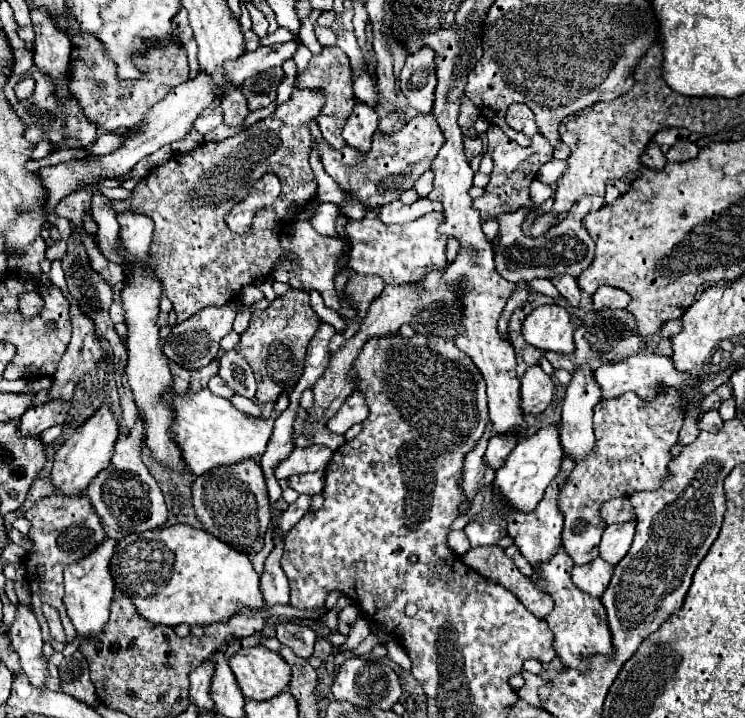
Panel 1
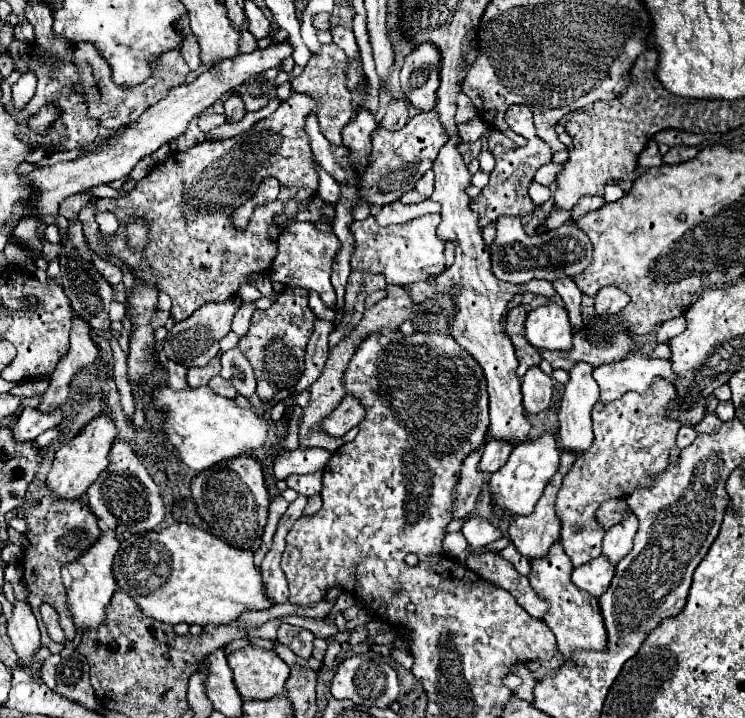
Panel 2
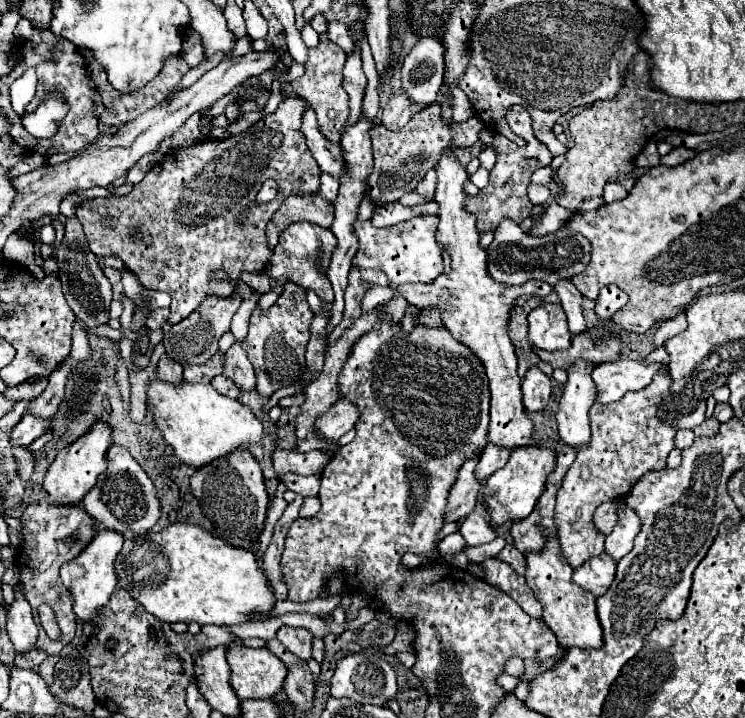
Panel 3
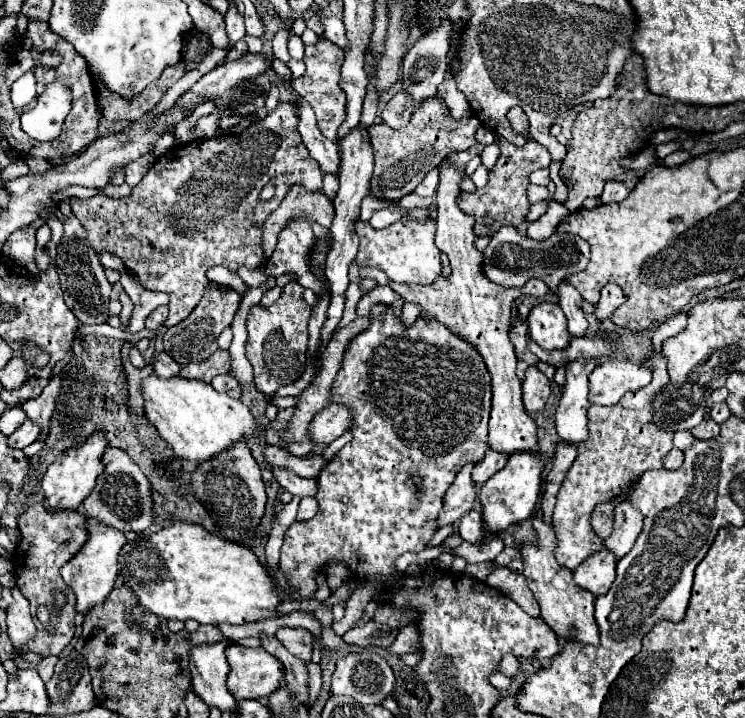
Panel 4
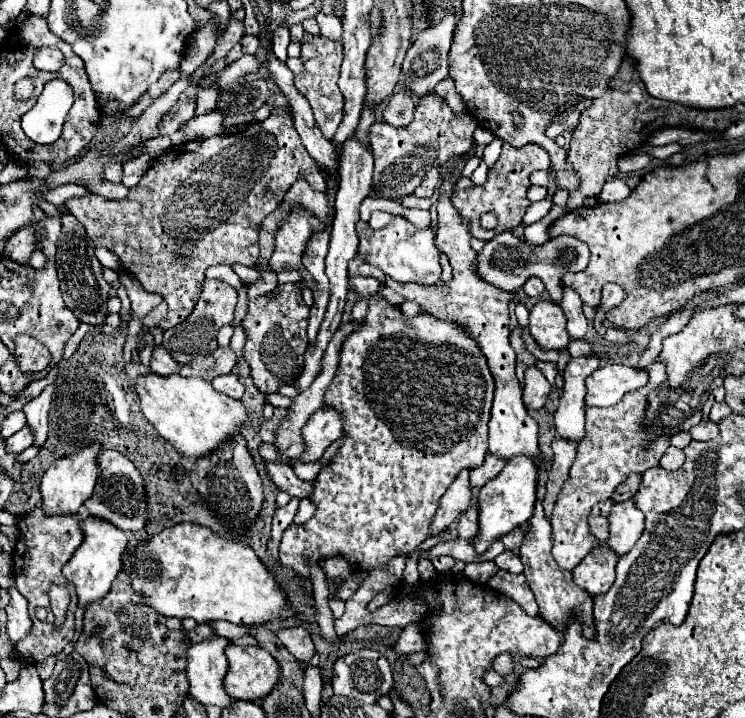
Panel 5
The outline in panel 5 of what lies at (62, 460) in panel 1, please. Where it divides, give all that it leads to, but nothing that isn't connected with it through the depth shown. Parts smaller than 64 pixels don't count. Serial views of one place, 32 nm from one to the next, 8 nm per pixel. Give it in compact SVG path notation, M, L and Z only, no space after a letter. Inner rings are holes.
M92 444L72 456L58 458L42 476L40 494L42 494L42 512L44 514L78 514L78 508L92 496L98 478L96 458L100 454L100 444Z

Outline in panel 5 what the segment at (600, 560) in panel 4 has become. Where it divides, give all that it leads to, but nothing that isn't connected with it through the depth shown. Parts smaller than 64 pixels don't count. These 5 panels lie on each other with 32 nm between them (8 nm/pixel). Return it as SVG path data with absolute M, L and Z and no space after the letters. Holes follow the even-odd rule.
M598 546L594 548L594 552L588 552L588 556L572 570L574 582L584 588L588 594L596 596L596 594L604 594L610 590L610 586L614 584L614 568L616 568L618 556L606 548L606 546ZM604 554L606 562L598 564L596 556Z

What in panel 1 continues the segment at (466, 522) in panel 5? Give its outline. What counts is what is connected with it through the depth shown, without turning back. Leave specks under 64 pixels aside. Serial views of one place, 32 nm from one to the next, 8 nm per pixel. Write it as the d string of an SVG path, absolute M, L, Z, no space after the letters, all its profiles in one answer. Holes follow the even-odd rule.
M470 520L464 526L464 532L466 532L472 548L496 544L502 536L506 536L506 532L498 524L494 524L494 522L480 522L480 520Z

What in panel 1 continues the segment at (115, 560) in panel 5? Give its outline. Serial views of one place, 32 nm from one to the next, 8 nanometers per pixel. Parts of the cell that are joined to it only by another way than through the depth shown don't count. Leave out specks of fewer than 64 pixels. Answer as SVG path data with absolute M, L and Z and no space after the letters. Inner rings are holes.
M106 536L102 544L96 546L96 550L92 550L84 560L78 560L76 564L68 564L68 568L64 568L64 586L66 586L66 596L64 596L64 604L68 610L68 616L78 632L78 636L90 638L92 634L98 636L102 632L102 626L108 622L108 608L114 596L114 580L110 574L110 560L112 554L116 550L118 540L112 536Z

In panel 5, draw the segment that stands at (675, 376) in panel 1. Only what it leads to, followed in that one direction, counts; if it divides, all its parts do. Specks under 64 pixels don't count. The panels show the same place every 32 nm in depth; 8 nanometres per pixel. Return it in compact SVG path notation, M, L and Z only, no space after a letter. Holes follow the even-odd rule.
M606 364L598 368L586 380L586 406L612 406L622 400L630 390L638 390L648 382L644 370L636 370L624 364Z

